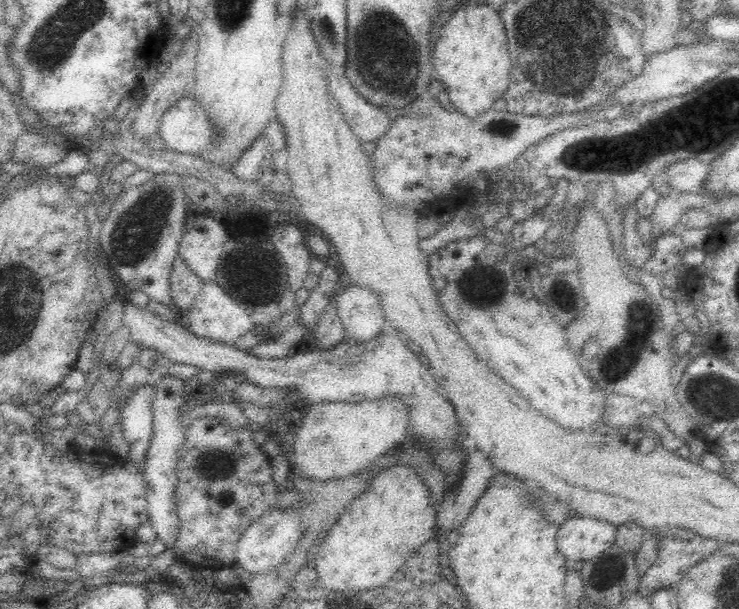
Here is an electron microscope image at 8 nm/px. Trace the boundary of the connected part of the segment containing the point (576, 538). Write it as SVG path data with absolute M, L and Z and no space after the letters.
M570 516L559 525L557 547L567 561L586 562L598 556L616 540L616 527L592 517Z

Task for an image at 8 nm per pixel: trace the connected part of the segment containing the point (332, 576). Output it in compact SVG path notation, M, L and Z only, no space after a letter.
M398 464L379 472L378 476L375 475L370 480L370 486L358 498L352 500L348 510L352 522L340 522L340 520L336 522L313 553L311 565L318 572L317 576L322 587L329 592L346 589L366 590L386 584L386 580L394 577L394 572L400 570L417 546L435 537L436 511L428 486L417 476L414 469Z

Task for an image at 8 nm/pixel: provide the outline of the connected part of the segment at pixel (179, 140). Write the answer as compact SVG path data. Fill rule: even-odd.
M189 97L182 98L174 103L160 118L156 143L168 149L181 153L199 156L210 145L215 145L215 130L208 120L207 114L198 104L198 101Z

